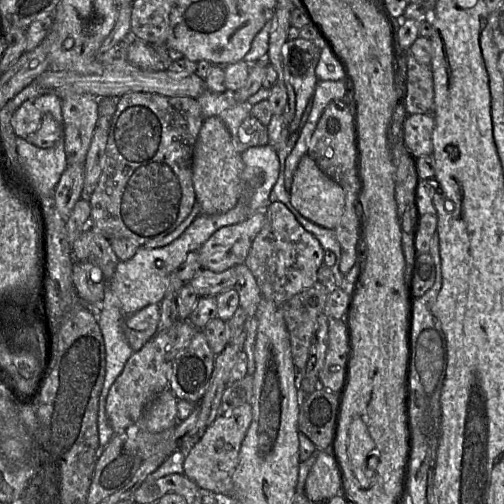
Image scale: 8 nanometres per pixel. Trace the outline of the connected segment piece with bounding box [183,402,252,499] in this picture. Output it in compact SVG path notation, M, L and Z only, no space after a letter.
M244 403L229 413L220 414L206 429L202 438L185 456L184 474L200 488L231 499L233 490L233 473L239 462L242 441L252 421L252 406Z

